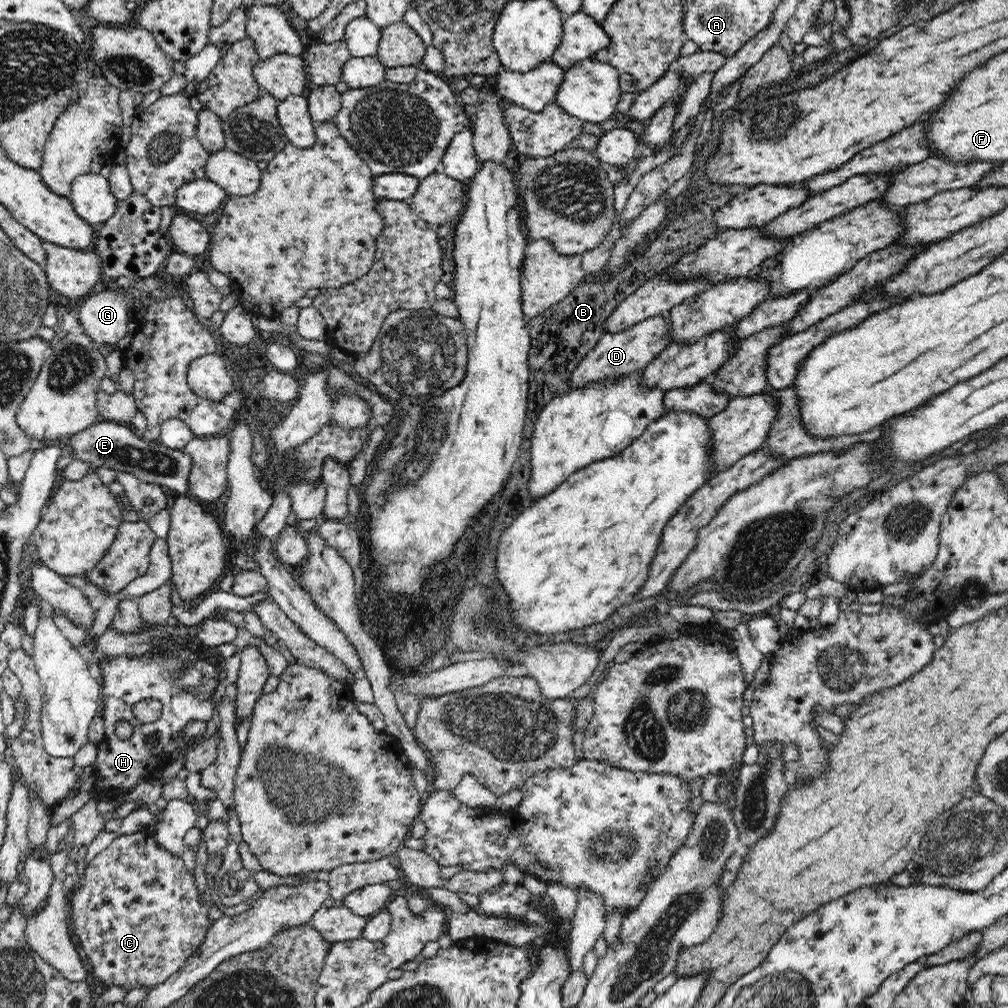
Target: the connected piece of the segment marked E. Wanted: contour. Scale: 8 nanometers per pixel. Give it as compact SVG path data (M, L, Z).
M100 419L96 424L78 434L55 439L61 449L68 447L72 451L72 460L80 459L92 464L94 468L112 468L121 473L130 473L148 484L167 486L173 493L188 490L188 472L190 456L182 451L172 449L163 441L148 441L141 437L132 427Z

